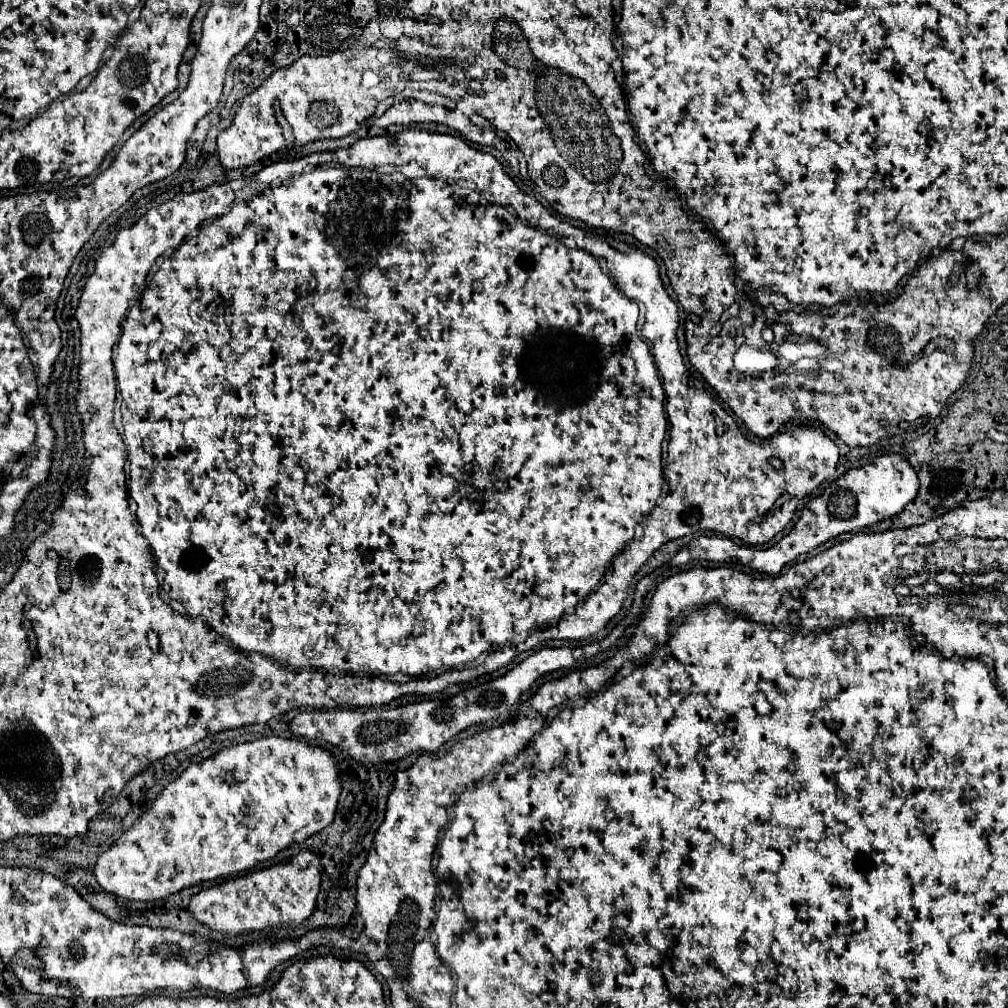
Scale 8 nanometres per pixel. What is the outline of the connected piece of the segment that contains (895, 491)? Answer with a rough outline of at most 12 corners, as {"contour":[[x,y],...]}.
{"contour":[[900,455],[850,469],[772,547],[698,537],[672,565],[738,559],[768,575],[918,493]]}

